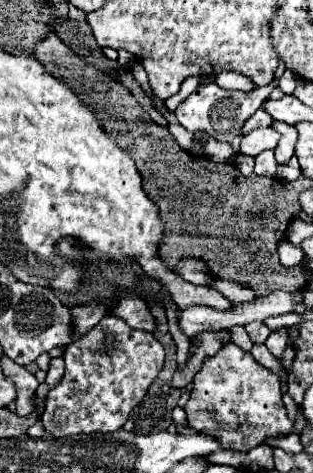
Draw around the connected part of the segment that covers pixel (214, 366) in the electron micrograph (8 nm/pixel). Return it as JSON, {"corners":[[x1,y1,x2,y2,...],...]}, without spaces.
{"corners":[[228,343,216,357,202,363,184,411,188,415,188,425,194,431,214,437,220,443,220,449,228,451,248,453,262,445,264,437,290,435,294,431,294,423,288,419,282,403,278,375,234,343]]}

